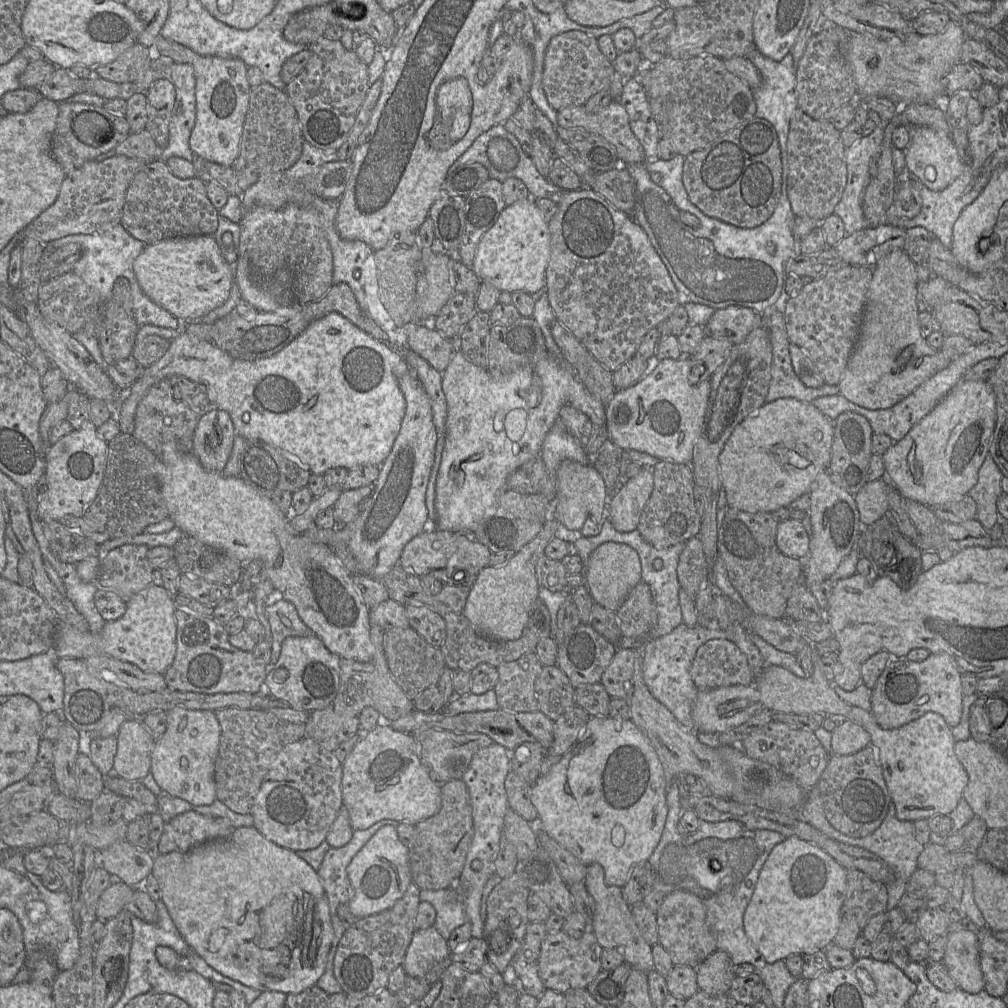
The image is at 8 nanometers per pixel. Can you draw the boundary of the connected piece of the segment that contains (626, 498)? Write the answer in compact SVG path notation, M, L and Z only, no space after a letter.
M647 468L629 479L612 497L609 519L617 531L631 532L637 529L653 485L653 468Z

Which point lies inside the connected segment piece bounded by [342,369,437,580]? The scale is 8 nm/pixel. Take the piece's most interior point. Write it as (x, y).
(396, 512)

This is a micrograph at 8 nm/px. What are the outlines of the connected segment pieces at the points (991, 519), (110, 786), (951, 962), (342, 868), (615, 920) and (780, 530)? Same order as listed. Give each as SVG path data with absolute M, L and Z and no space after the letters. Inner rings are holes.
M987 455L978 470L975 485L967 493L976 503L975 519L987 531L1002 519L996 509L1002 477L992 458Z
M109 775L104 781L104 790L125 798L136 799L145 806L148 815L158 813L158 797L141 781L131 781L116 775Z
M969 930L947 932L942 963L958 988L976 994L984 989L977 935Z
M381 820L365 830L354 830L351 840L340 848L327 851L318 870L318 876L323 885L328 906L338 919L337 908L340 904L348 904L352 898L352 886L347 874L347 867L354 856L369 841L369 839L384 825L397 828L400 823L395 820Z
M598 863L587 866L584 880L586 889L595 902L595 914L590 929L603 949L614 949L623 955L631 968L648 973L654 969L651 947L643 939L633 918L631 907L625 902L622 888L610 886L605 881L604 869Z
M788 519L778 523L776 545L786 556L804 559L809 552L810 538L801 520Z

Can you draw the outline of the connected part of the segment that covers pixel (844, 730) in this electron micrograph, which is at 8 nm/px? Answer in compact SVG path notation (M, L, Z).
M844 720L832 731L831 752L835 755L855 753L870 745L868 732L851 720Z

